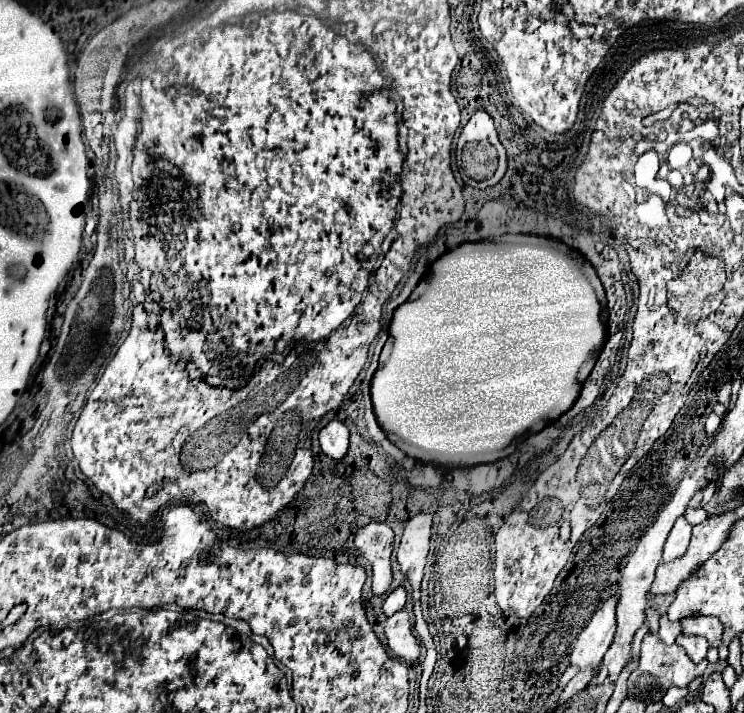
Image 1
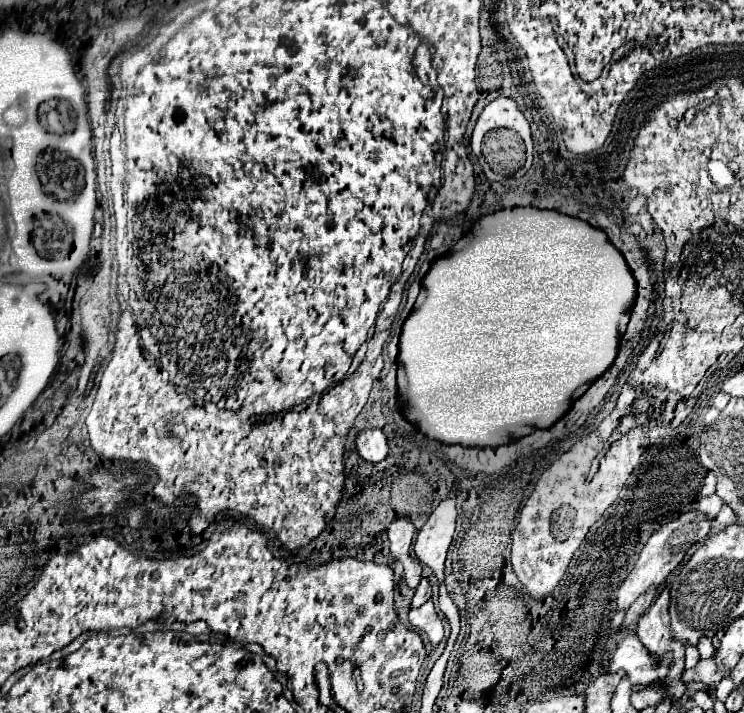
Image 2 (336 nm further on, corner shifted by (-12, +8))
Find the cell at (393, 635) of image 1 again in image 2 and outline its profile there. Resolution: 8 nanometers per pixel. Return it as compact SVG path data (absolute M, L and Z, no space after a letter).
M432 601L424 603L418 609L410 609L410 625L416 631L424 633L432 645L438 645L444 639L444 625Z

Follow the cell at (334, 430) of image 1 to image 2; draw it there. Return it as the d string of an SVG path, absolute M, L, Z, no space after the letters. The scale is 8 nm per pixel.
M366 429L356 437L356 451L370 463L380 463L388 455L388 441L380 429Z

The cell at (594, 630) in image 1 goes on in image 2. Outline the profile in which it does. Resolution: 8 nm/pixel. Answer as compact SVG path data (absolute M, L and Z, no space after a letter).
M696 511L696 513L684 513L678 519L664 523L648 539L648 543L640 551L640 557L638 557L634 569L630 571L630 575L616 589L616 609L628 609L638 599L638 595L642 595L650 585L662 585L666 581L666 577L682 563L686 551L694 543L706 539L710 535L710 529L712 529L712 519L706 513L700 513L700 511Z

